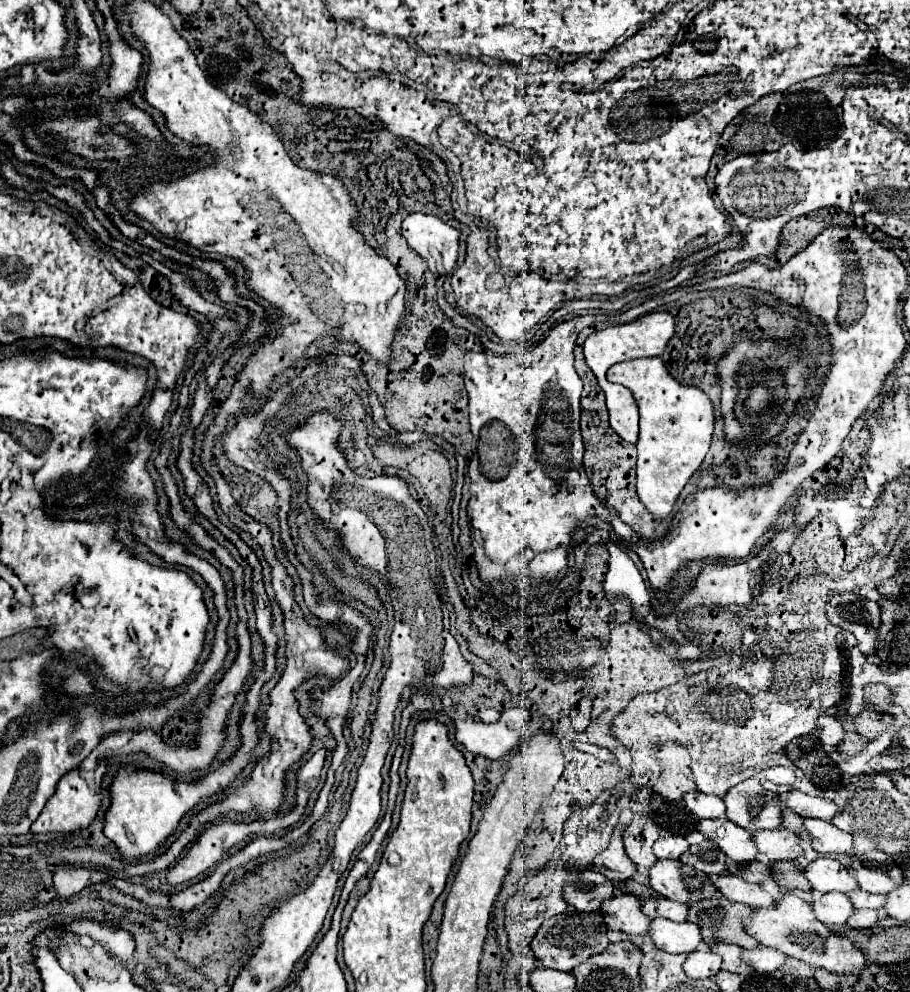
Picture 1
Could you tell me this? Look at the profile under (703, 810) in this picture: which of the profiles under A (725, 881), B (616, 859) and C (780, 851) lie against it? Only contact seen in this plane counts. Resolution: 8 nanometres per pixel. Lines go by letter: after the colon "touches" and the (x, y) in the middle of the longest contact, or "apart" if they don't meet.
A: apart
B: apart
C: apart

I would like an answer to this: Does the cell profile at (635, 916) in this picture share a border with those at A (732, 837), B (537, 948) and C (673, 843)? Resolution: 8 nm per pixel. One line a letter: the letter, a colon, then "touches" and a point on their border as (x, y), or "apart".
A: apart
B: touches (602, 918)
C: apart

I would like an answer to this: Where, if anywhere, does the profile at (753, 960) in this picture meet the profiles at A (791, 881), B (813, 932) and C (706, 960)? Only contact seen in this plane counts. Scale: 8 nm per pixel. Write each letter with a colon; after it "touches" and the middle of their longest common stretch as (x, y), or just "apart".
A: apart
B: touches (775, 949)
C: apart

